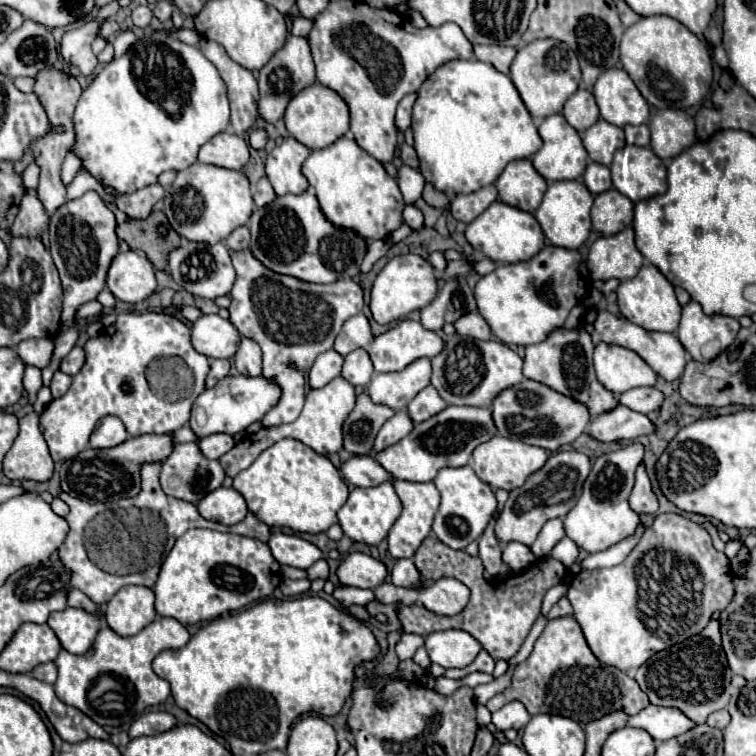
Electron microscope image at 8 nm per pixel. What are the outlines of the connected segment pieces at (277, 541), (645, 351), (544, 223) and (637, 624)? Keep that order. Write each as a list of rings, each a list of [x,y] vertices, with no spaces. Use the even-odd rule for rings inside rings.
[[[273,533],[267,545],[281,565],[289,565],[295,569],[309,569],[315,561],[323,557],[323,553],[313,543],[295,535]]]
[[[595,311],[595,321],[593,321],[593,331],[589,331],[593,337],[593,345],[597,343],[611,343],[619,345],[625,349],[635,351],[657,375],[661,375],[665,381],[673,381],[681,377],[681,371],[685,369],[687,363],[687,353],[681,347],[681,341],[673,333],[655,333],[655,331],[645,331],[637,327],[635,323],[629,323],[621,315],[613,315],[609,311]]]
[[[555,181],[547,187],[543,201],[539,209],[535,211],[535,219],[541,223],[541,229],[545,237],[551,241],[555,247],[565,247],[565,249],[579,249],[591,231],[591,211],[593,205],[593,195],[581,181]]]
[[[675,513],[657,515],[653,525],[645,529],[635,549],[627,555],[627,559],[609,569],[597,571],[581,571],[571,587],[569,601],[575,609],[575,619],[581,625],[587,645],[593,655],[611,667],[621,671],[639,669],[649,657],[681,643],[705,629],[711,615],[715,611],[723,611],[735,593],[731,565],[725,553],[715,551],[711,543],[711,535],[691,519]]]

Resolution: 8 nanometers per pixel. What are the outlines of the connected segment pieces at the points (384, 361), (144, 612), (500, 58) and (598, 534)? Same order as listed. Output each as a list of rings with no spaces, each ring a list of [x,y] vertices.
[[[403,319],[393,329],[377,335],[369,355],[377,373],[403,371],[415,359],[433,359],[441,353],[443,339],[425,329],[419,321]]]
[[[129,585],[119,589],[105,607],[107,625],[121,637],[133,637],[155,619],[155,595],[149,587]]]
[[[475,45],[475,57],[479,61],[491,63],[501,73],[509,73],[509,65],[515,59],[515,49],[497,45]]]
[[[629,443],[627,447],[621,447],[617,451],[605,453],[597,457],[597,461],[591,467],[591,473],[583,485],[583,493],[577,501],[577,505],[565,515],[565,535],[575,541],[579,549],[585,549],[587,553],[605,551],[611,545],[631,537],[637,531],[639,515],[629,507],[627,497],[635,483],[635,469],[643,461],[645,445],[641,443]]]

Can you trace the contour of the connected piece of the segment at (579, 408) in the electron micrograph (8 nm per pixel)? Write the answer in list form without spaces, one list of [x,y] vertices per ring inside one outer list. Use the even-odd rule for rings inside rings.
[[[523,379],[521,383],[505,389],[501,395],[497,395],[491,409],[501,437],[517,439],[527,445],[537,445],[553,453],[559,451],[563,445],[571,445],[591,421],[589,409],[583,403],[531,379]]]

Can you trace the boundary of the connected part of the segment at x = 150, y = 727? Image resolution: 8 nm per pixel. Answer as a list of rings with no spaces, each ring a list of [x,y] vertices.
[[[151,711],[141,715],[129,729],[129,737],[141,737],[141,735],[157,735],[165,733],[177,727],[177,719],[171,713],[165,711]]]

